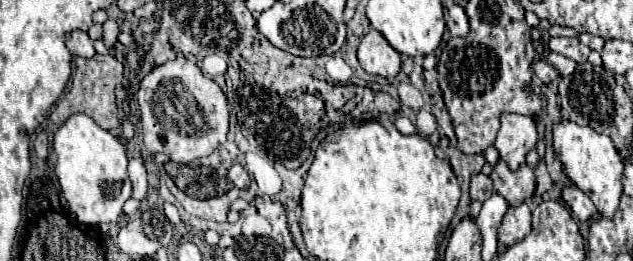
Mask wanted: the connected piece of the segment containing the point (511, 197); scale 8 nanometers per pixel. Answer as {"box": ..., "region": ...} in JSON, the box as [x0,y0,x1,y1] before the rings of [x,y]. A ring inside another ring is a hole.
{"box":[491,161,535,207],"region":[[[499,161],[491,171],[491,179],[495,193],[505,197],[511,207],[521,205],[535,193],[535,173],[525,163],[519,171],[511,171],[503,161]]]}

